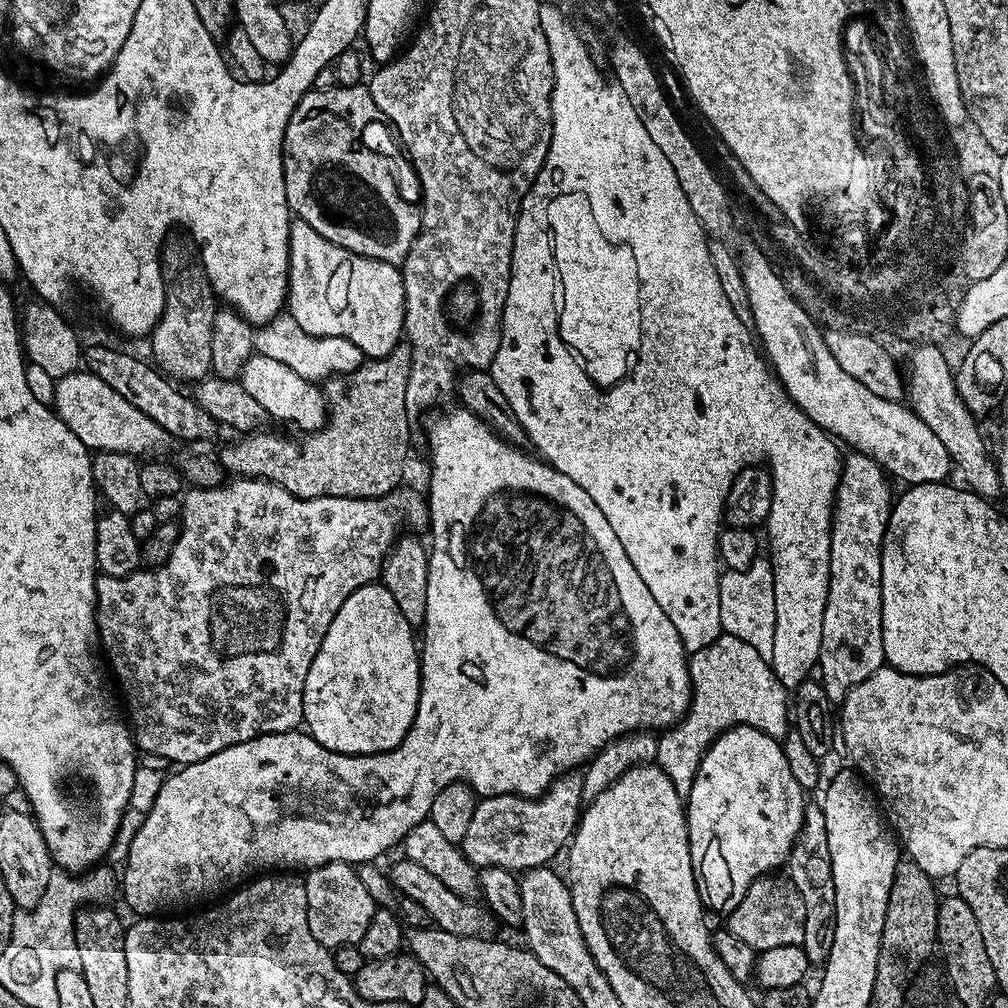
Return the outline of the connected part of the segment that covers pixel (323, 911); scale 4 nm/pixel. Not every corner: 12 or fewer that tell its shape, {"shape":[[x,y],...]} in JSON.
{"shape":[[350,864],[303,877],[310,934],[359,945],[377,903]]}

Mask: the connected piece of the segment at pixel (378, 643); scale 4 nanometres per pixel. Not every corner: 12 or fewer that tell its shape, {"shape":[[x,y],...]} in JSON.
{"shape":[[373,582],[306,674],[326,750],[397,748],[420,701],[414,629]]}

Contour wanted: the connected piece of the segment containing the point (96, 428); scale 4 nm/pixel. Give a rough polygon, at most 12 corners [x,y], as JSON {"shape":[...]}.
{"shape":[[87,370],[54,411],[93,453],[148,458],[162,426]]}

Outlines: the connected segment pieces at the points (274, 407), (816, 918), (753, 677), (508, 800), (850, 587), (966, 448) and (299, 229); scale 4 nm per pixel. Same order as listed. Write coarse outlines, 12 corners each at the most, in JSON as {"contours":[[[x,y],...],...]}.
{"contours":[[[253,354],[240,384],[269,417],[323,428],[319,383]],[[819,803],[804,805],[786,875],[806,908],[802,947],[823,965],[836,891]],[[742,638],[691,653],[655,763],[688,797],[727,728],[790,731],[790,692]],[[584,778],[486,796],[462,842],[477,869],[523,874],[563,853]],[[843,457],[818,679],[834,702],[886,664],[888,473]],[[935,344],[906,368],[906,400],[938,434],[963,483],[1001,495],[977,417],[962,402]],[[288,226],[286,312],[365,357],[404,336],[404,274]]]}

